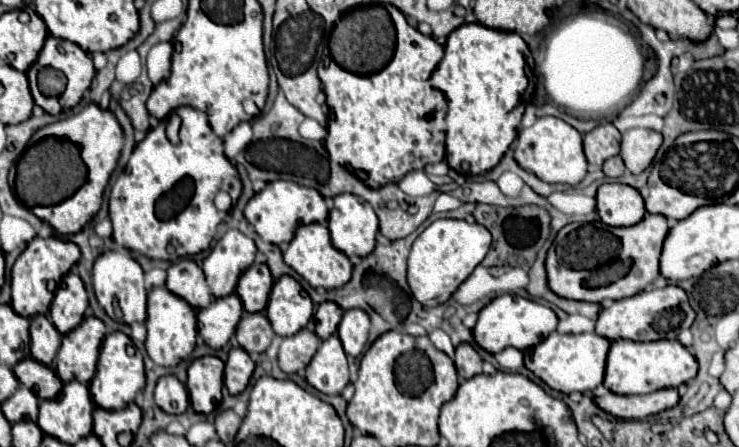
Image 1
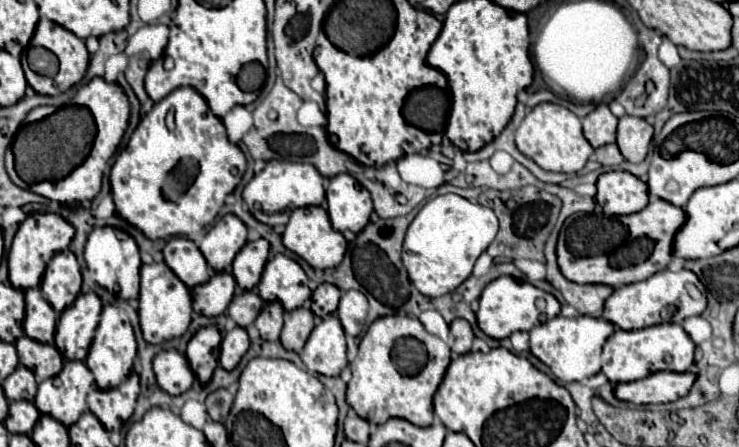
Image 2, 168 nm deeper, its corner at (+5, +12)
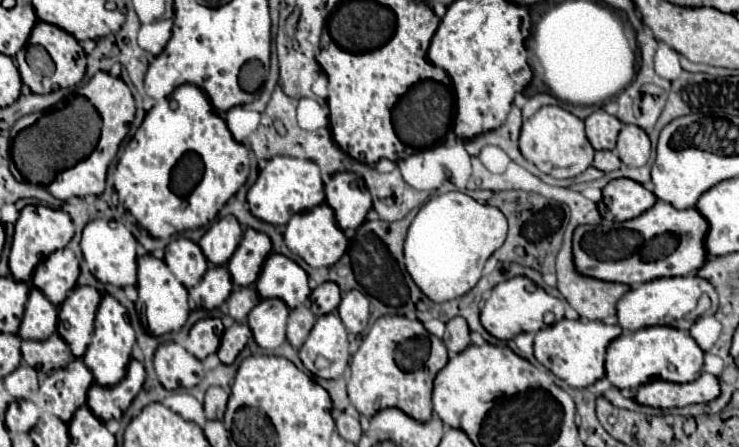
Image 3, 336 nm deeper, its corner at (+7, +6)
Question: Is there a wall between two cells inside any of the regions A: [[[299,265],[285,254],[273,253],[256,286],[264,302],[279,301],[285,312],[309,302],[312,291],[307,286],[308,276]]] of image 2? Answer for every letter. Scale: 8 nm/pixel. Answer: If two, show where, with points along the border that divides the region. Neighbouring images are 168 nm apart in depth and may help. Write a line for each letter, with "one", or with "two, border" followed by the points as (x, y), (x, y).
A: one

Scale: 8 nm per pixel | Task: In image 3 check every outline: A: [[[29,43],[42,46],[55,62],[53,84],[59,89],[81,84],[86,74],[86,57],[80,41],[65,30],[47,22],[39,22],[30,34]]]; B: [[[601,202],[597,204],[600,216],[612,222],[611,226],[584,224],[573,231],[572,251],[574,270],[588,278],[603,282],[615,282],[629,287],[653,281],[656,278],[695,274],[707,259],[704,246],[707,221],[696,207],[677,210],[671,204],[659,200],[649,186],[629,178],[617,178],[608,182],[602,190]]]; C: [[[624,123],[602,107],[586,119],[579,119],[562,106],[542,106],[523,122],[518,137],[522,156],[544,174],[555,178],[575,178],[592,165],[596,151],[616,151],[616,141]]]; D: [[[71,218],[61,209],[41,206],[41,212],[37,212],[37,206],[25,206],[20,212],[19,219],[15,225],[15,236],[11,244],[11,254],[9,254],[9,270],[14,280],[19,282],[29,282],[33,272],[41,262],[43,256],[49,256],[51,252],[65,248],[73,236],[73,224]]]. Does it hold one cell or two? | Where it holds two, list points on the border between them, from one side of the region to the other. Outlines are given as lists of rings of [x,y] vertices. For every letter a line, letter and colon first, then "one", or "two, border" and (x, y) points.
A: one
B: two, border (657, 199), (649, 209), (639, 215), (612, 223)
C: two, border (584, 119), (584, 134), (595, 151)
D: one

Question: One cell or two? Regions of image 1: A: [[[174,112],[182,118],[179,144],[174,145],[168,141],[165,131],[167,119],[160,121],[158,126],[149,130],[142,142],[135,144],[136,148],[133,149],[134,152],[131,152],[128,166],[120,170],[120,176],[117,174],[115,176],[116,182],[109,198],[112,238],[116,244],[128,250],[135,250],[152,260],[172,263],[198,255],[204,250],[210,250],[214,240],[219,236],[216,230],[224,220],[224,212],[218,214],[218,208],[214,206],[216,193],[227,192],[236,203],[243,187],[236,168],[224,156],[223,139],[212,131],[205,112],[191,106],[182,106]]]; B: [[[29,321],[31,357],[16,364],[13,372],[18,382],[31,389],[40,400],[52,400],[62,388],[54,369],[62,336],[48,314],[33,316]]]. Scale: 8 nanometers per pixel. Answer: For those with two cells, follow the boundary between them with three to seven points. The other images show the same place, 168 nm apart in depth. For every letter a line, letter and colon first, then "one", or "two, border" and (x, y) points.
A: one
B: two, border (30, 357), (42, 363), (53, 367)

